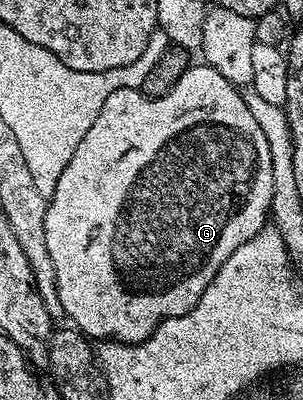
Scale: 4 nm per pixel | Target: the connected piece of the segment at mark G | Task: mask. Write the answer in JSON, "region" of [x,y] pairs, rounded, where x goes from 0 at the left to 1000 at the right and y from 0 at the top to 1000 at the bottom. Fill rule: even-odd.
{"region":[[[673,155],[640,158],[604,195],[578,205],[564,228],[535,240],[472,240],[446,220],[380,225],[380,235],[340,255],[340,275],[327,275],[327,295],[314,295],[300,325],[274,335],[274,355],[248,365],[234,405],[221,405],[218,423],[195,438],[178,480],[149,513],[149,613],[182,675],[201,780],[241,798],[234,810],[251,828],[320,855],[380,850],[393,860],[452,860],[462,850],[482,850],[535,800],[617,785],[647,765],[696,695],[710,695],[723,665],[749,655],[749,645],[762,645],[802,605],[842,595],[842,585],[878,568],[881,533],[898,515],[901,418],[881,345],[809,260],[799,223],[766,210],[723,175],[693,170]]]}

